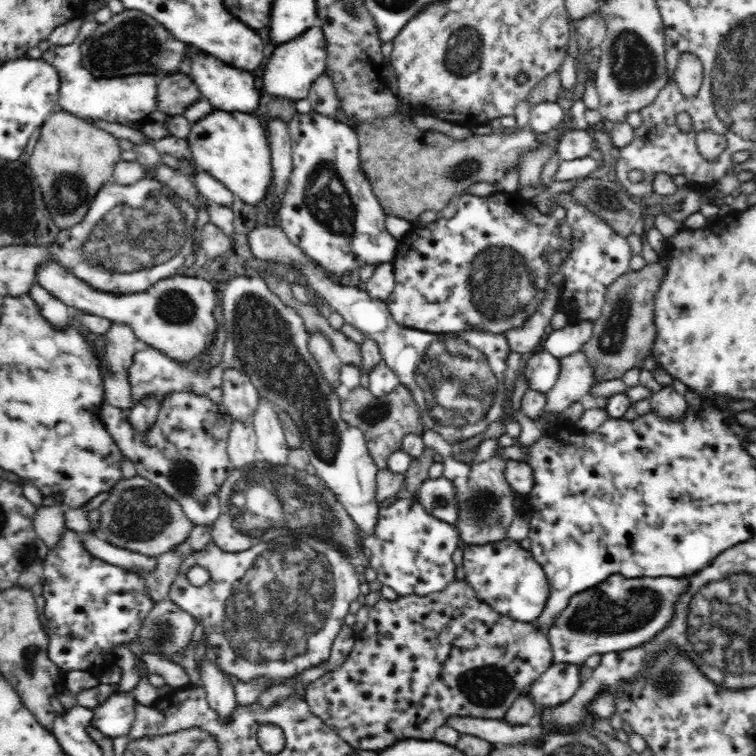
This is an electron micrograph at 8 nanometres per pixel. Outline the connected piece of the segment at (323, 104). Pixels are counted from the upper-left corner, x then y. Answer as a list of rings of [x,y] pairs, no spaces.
[[[330,73],[320,74],[312,83],[307,96],[308,101],[312,103],[312,112],[345,121],[343,100],[337,92],[334,77]]]

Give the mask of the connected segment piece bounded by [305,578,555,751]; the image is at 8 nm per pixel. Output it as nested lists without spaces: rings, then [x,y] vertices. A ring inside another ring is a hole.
[[[455,578],[452,579],[452,582],[448,582],[446,588],[440,592],[424,596],[400,595],[395,601],[380,598],[378,603],[368,609],[368,623],[364,631],[357,635],[352,650],[348,652],[344,662],[335,669],[326,671],[305,688],[305,701],[310,712],[318,716],[324,725],[336,730],[336,734],[356,751],[378,751],[382,747],[404,738],[434,739],[436,730],[446,725],[446,722],[453,717],[504,718],[506,711],[512,706],[516,698],[524,694],[524,690],[532,685],[538,676],[544,674],[548,667],[555,664],[550,642],[540,628],[537,628],[534,623],[521,622],[510,619],[510,616],[502,615],[494,607],[486,604],[485,600],[479,598],[477,592],[468,582],[458,582]]]

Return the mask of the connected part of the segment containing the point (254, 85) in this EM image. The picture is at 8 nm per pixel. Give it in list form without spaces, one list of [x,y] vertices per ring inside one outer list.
[[[196,53],[191,56],[190,76],[196,80],[196,86],[202,90],[203,97],[208,99],[212,107],[224,112],[241,111],[245,114],[256,114],[260,110],[259,97],[262,95],[258,84],[258,77],[252,72],[238,70],[238,68],[224,64],[215,56],[208,53],[199,55]]]

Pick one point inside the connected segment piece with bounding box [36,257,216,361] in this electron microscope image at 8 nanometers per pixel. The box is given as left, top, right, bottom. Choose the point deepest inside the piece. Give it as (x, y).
(176, 314)

